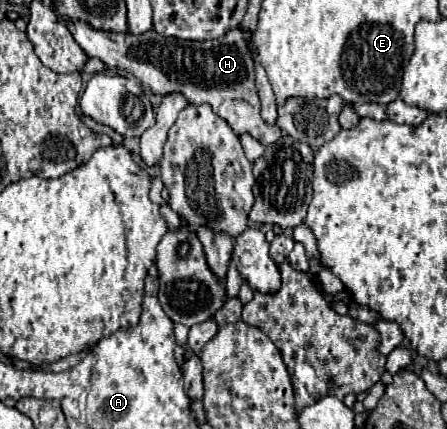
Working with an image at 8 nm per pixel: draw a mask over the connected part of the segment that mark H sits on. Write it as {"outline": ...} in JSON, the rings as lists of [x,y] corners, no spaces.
{"outline":[[[61,17],[75,41],[89,57],[101,59],[107,67],[123,69],[147,85],[153,93],[181,93],[191,105],[209,103],[213,111],[225,119],[237,135],[249,133],[263,145],[273,145],[283,133],[277,125],[265,125],[259,115],[259,95],[255,87],[255,63],[251,55],[251,33],[239,27],[211,41],[183,41],[161,37],[155,31],[143,35],[97,31],[83,21],[71,23]]]}

